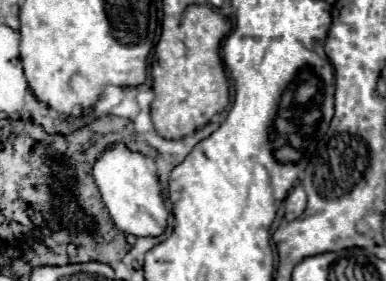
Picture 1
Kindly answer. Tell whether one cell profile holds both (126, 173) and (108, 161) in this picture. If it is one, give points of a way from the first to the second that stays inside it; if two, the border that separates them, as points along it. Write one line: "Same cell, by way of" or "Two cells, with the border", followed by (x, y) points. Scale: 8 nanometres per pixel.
Same cell, by way of (118, 166)

